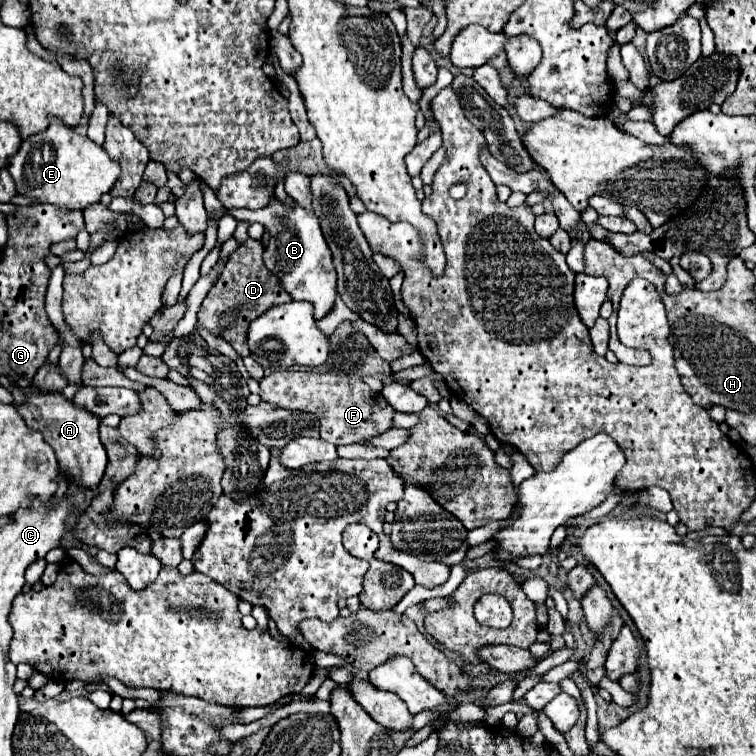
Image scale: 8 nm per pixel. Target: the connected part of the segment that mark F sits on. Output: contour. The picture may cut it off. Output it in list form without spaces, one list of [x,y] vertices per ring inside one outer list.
[[[276,370],[260,380],[260,398],[276,408],[312,412],[320,420],[320,436],[334,446],[370,440],[392,428],[394,408],[372,392],[358,376],[320,374],[312,370]]]

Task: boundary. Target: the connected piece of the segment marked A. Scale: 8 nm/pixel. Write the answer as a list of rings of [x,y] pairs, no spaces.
[[[30,386],[24,388],[28,394],[28,402],[18,406],[18,414],[24,418],[26,426],[30,430],[42,432],[44,440],[52,446],[58,458],[58,468],[60,472],[66,474],[66,478],[82,488],[98,488],[104,468],[106,468],[106,450],[98,438],[98,426],[100,418],[84,412],[82,408],[76,408],[70,400],[66,400],[62,394],[42,394],[34,392]]]

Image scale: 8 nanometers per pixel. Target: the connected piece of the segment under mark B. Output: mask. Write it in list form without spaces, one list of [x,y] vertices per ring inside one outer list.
[[[270,202],[262,210],[230,210],[238,222],[260,222],[270,232],[270,244],[264,252],[264,264],[270,274],[278,276],[292,300],[304,300],[314,306],[314,318],[322,320],[336,300],[336,270],[332,264],[330,248],[322,236],[318,218],[296,204],[296,210],[288,210],[282,202]]]

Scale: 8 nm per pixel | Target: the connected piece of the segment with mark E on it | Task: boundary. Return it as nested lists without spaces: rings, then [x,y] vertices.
[[[50,120],[50,126],[44,132],[38,132],[22,142],[20,150],[8,160],[8,172],[20,196],[52,204],[64,212],[84,212],[90,204],[100,202],[102,194],[112,190],[120,176],[120,166],[88,136],[76,134],[60,120]]]

